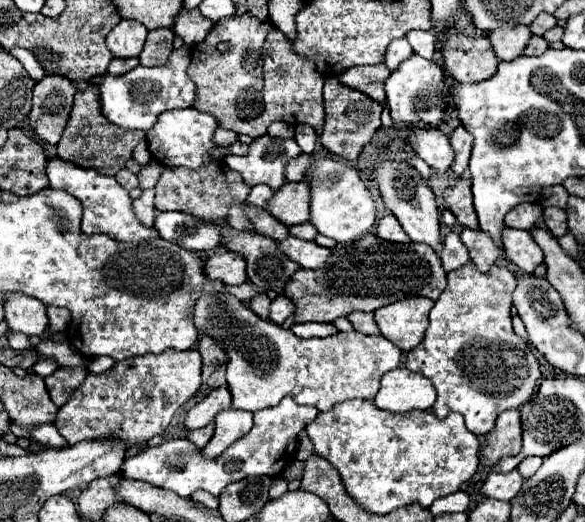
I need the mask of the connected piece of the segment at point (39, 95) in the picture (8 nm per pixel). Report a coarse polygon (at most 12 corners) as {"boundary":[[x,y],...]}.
{"boundary":[[62,75],[34,87],[30,127],[58,143],[76,87]]}

